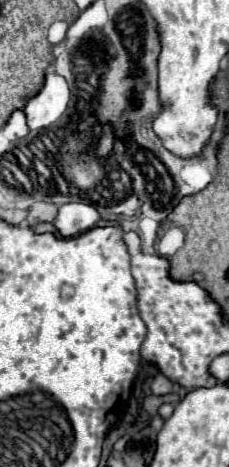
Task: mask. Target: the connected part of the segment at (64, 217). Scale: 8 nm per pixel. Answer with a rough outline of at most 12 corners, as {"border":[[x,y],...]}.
{"border":[[66,203],[54,227],[66,239],[90,231],[100,215],[92,205]]}

